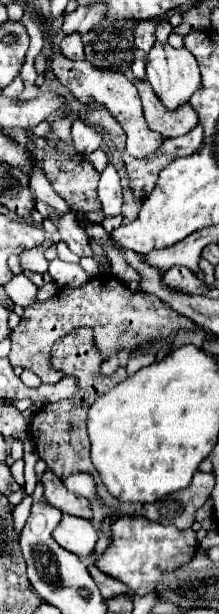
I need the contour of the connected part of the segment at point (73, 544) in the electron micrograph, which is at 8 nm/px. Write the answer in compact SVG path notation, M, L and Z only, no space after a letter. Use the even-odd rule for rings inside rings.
M63 514L59 526L53 530L53 538L61 548L77 554L79 558L87 558L95 548L97 532L89 520Z

